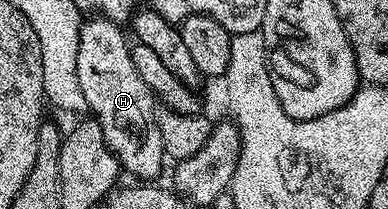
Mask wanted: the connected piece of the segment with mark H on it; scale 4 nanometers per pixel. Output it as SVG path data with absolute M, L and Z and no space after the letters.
M102 17L84 22L77 41L77 81L81 81L87 111L101 125L107 147L118 157L120 168L136 175L136 180L155 181L165 164L161 129L157 129L155 120L157 100L133 65L131 43L123 31L120 24Z

